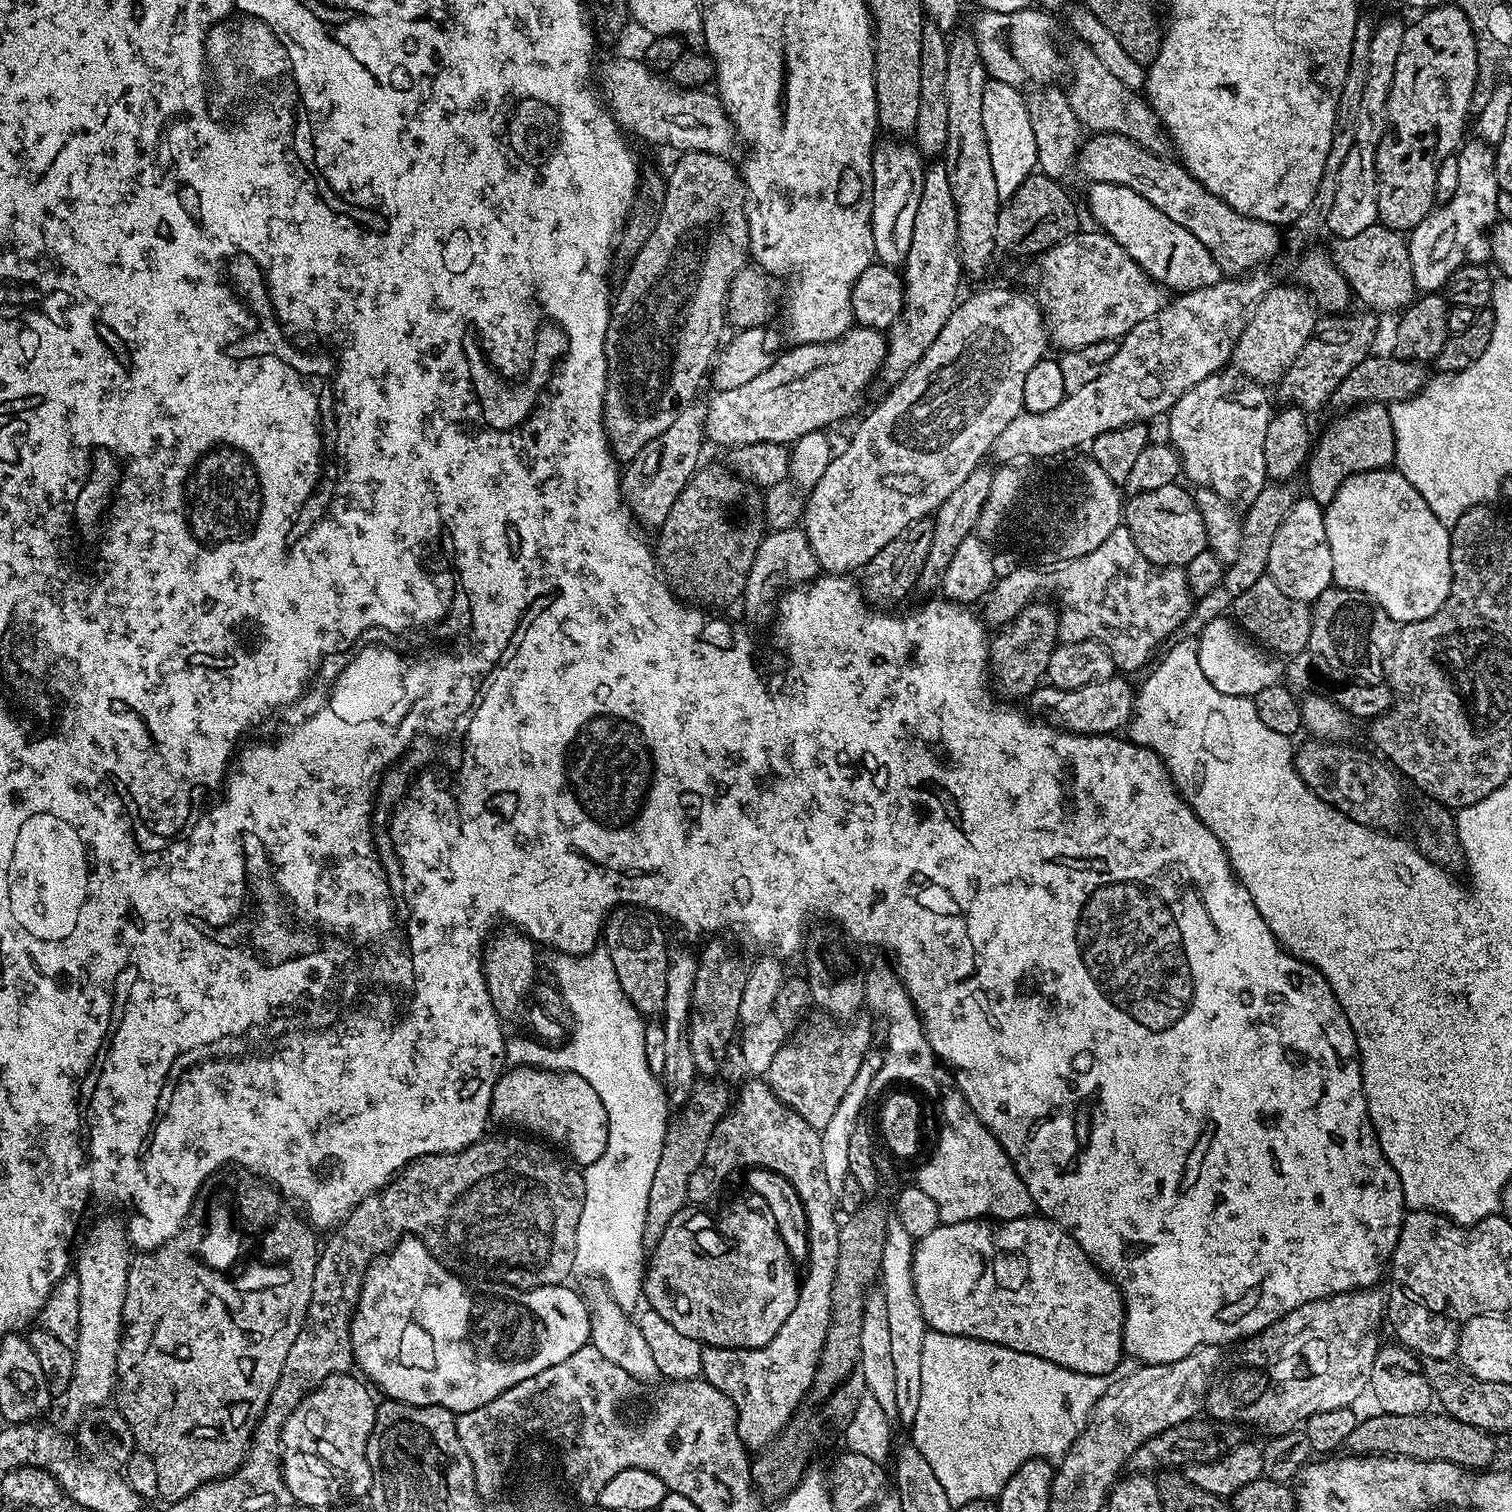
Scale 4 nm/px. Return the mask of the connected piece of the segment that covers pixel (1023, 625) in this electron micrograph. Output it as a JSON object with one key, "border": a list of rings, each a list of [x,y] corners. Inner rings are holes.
{"border":[[[1034,602],[1020,612],[1019,616],[1007,625],[1000,645],[993,647],[990,652],[990,672],[998,679],[1004,680],[1000,684],[1000,692],[1012,700],[1031,697],[1036,691],[1038,682],[1043,681],[1048,674],[1050,654],[1056,648],[1058,637],[1056,635],[1055,609],[1048,609]]]}

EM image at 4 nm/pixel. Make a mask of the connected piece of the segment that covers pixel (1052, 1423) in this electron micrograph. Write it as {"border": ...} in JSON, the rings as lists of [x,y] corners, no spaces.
{"border":[[[928,1330],[922,1342],[921,1396],[916,1411],[914,1445],[930,1462],[954,1506],[999,1497],[1019,1468],[1033,1458],[1060,1458],[1080,1437],[1102,1394],[1114,1383],[1111,1375],[1095,1376],[1058,1366],[1046,1358],[1010,1350],[1001,1344]]]}

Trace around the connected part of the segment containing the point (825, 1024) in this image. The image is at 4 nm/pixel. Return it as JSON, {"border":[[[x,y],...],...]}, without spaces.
{"border":[[[816,1017],[815,1022],[806,1018],[802,1032],[789,1036],[774,1054],[767,1081],[785,1103],[796,1108],[816,1129],[823,1130],[834,1110],[838,1110],[838,1102],[842,1102],[846,1090],[850,1090],[850,1082],[854,1082],[858,1070],[865,1064],[867,1056],[864,1055],[872,1038],[874,1031],[865,1027],[860,1018],[852,1028],[840,1027],[823,1017]]]}

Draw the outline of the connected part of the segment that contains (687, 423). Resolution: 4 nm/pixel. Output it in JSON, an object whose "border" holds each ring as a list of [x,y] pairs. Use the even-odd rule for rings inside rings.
{"border":[[[685,410],[674,420],[669,430],[663,432],[658,441],[658,464],[650,476],[626,494],[627,509],[648,524],[659,525],[673,508],[678,494],[687,486],[689,480],[699,469],[702,442],[704,443],[703,421],[701,415],[693,410]]]}

